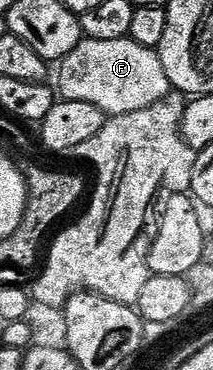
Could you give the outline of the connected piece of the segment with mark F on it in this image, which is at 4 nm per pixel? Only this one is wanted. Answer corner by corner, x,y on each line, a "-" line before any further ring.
82,38
81,43
75,50
73,50
69,56
65,59
60,60
58,69
55,71
55,79
57,75
57,83
55,82
55,91
58,96
62,100
67,102
73,101
83,101
90,105
95,105
95,107
102,111
102,113
106,117
112,117
115,115
126,115
127,113
135,113
139,109
147,109
147,105
155,105
159,102
162,97
167,94
170,94
171,88
169,85
169,78
167,77
167,73
163,73
163,65
161,64
161,59
157,55
156,50
152,47
144,47
143,45
139,45
135,40
128,39
120,39
119,41
95,41
94,39

